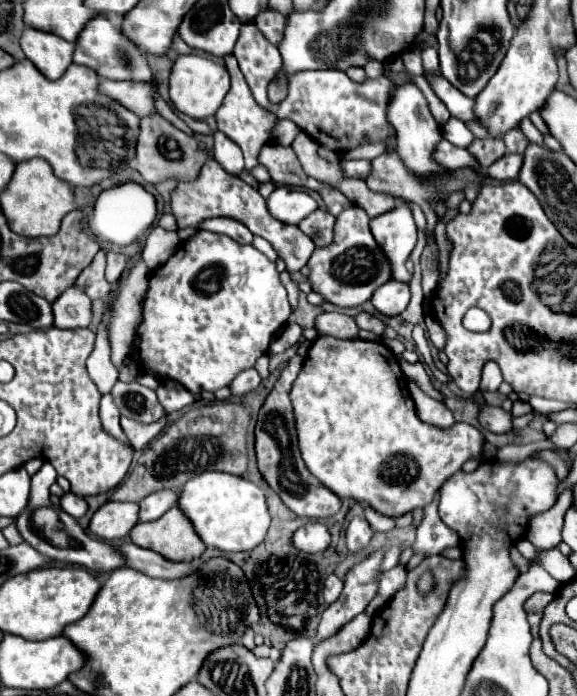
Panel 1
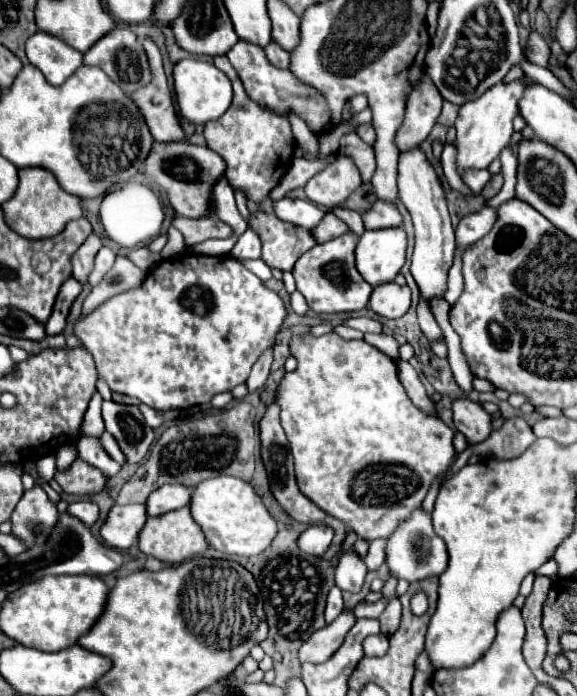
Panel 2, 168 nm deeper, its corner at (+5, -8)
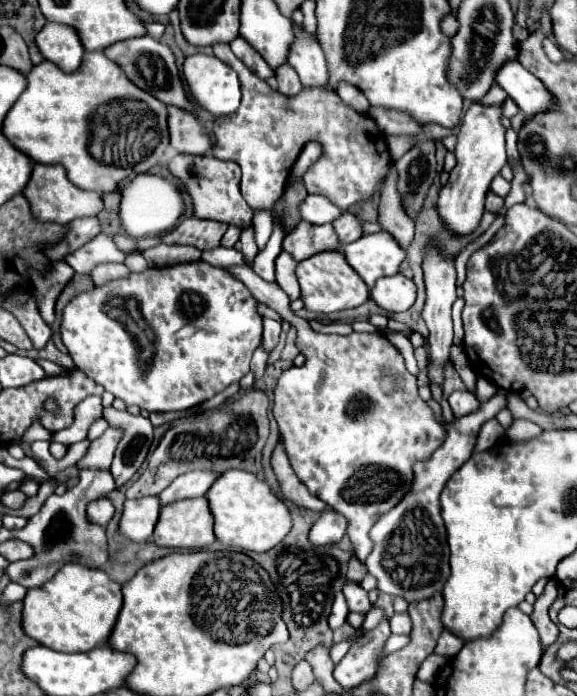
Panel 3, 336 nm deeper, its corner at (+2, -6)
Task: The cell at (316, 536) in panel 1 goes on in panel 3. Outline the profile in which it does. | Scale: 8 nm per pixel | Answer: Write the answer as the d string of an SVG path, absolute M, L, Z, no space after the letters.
M325 510L319 520L309 530L309 542L313 546L327 546L337 544L347 530L347 520L339 516L335 510Z

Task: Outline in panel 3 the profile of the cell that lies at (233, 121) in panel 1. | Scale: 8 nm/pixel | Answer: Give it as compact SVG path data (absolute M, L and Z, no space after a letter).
M213 44L213 52L219 60L229 64L237 72L243 98L241 98L241 106L235 114L221 116L215 120L213 132L215 132L217 144L213 144L211 154L221 158L221 160L233 160L241 166L241 172L243 172L241 194L251 208L255 208L255 210L273 208L273 204L279 198L277 194L281 194L281 190L287 184L291 166L295 164L303 146L311 140L317 140L323 144L323 154L311 166L311 172L305 174L305 188L309 194L321 194L321 196L329 198L333 204L337 204L341 210L347 210L355 202L371 198L371 194L375 190L379 190L379 180L383 180L383 176L387 174L387 168L391 164L391 156L387 152L385 138L383 138L381 130L377 128L377 124L369 116L357 114L355 110L347 108L335 92L325 92L325 90L315 88L315 90L305 90L299 96L285 96L277 90L271 90L271 86L267 82L259 80L253 72L247 70L247 66L243 62L237 60L237 56L231 52L229 44Z

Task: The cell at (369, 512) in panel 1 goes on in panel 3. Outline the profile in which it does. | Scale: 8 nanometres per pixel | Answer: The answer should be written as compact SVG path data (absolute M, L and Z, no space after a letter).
M353 556L351 560L349 560L349 572L347 572L347 580L363 580L363 576L365 576L365 572L367 572L367 568L365 568L365 564L357 558L357 556Z

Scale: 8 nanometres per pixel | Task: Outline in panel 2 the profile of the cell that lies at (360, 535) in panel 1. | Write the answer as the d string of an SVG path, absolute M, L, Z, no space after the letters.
M344 552L336 568L336 586L344 592L360 592L366 576L366 566L356 552Z

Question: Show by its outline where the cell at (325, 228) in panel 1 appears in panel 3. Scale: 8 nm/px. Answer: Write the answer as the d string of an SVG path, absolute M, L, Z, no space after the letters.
M343 212L335 222L333 222L333 230L335 230L335 234L339 236L339 242L341 244L349 244L349 242L353 242L353 240L357 240L357 238L361 238L361 222L359 222L359 218L355 216L355 214L351 214L351 212Z

